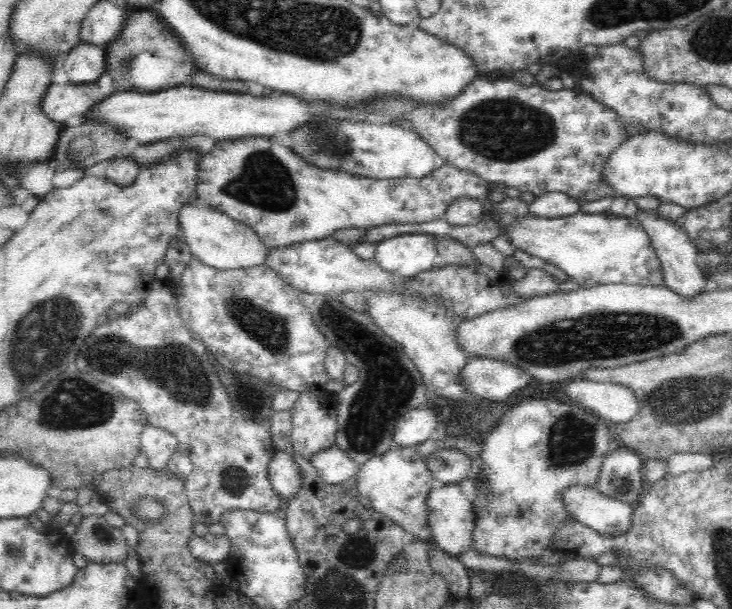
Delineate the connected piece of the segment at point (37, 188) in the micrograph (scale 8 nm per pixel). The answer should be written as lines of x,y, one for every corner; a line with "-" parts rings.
47,162
24,163
19,166
15,180
19,182
19,186
40,200
46,196
46,193
55,189
52,185
54,174
54,169

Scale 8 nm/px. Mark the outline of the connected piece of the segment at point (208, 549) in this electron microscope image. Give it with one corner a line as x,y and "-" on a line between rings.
207,533
204,536
192,535
188,540
190,553
199,562
206,562
208,565
224,563
230,552
230,539
226,535
212,535

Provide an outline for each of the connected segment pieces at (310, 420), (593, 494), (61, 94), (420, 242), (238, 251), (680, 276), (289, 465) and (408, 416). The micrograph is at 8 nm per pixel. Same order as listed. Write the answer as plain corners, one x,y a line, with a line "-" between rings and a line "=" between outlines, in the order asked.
306,390
299,394
298,400
291,408
292,434
291,446
300,457
309,460
318,452
327,450
335,444
338,430
335,406
338,404
338,395
332,391
=
577,484
566,488
562,501
568,515
599,535
614,537
630,528
634,506
605,496
596,487
=
50,84
42,97
41,109
54,122
64,124
72,116
86,116
88,110
108,96
98,90
97,84
=
414,233
393,236
376,245
374,260
382,270
404,278
416,277
435,266
436,237
=
198,200
190,201
181,208
179,220
183,239
189,246
192,257
200,259
202,264
219,271
259,267
265,264
269,248
257,237
257,234
248,226
232,220
210,205
202,204
=
657,209
642,211
644,211
644,221
640,224
649,236
651,245
661,263
663,284
684,298
694,298
695,295
704,293
708,289
708,284
700,270
699,251
682,230
682,226
676,221
661,220
=
278,451
274,454
269,468
269,481
272,489
282,500
292,500
302,488
302,469
294,463
294,457
287,451
=
415,408
398,419
393,443
402,448
417,447
432,438
436,425
436,414
432,410

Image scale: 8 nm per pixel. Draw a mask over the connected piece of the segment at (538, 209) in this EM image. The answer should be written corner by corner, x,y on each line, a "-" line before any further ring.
549,192
537,196
528,204
529,212
539,218
559,218
578,214
581,212
579,202
563,192

